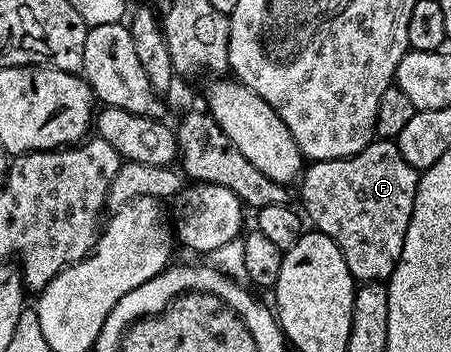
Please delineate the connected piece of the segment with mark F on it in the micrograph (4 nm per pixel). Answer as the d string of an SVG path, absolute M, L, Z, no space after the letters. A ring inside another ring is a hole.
M377 138L354 156L345 156L342 160L312 161L299 177L300 207L308 223L310 220L316 231L322 232L335 242L335 246L339 246L354 281L385 282L393 275L397 259L403 254L403 238L407 238L418 179L418 169L411 167L403 158L396 142L389 138Z

